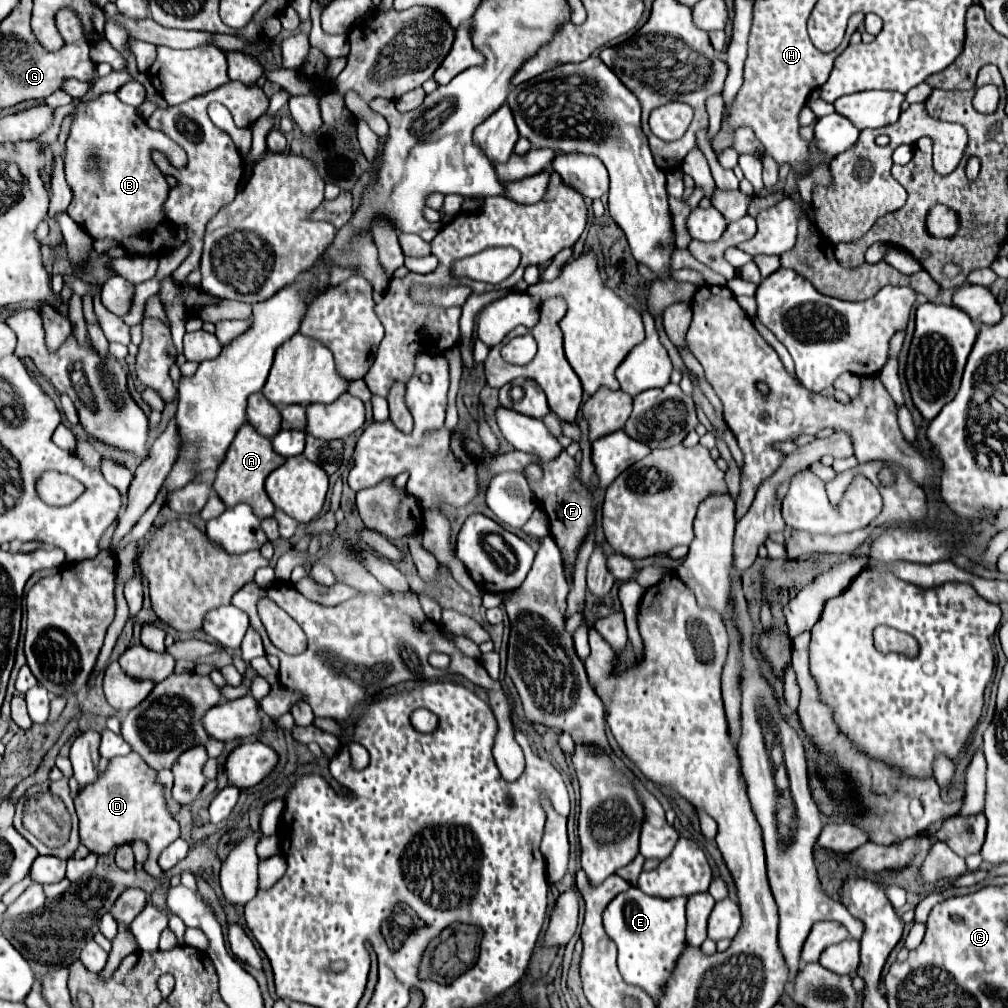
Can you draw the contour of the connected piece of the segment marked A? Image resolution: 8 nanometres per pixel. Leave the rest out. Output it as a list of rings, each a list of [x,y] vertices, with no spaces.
[[[243,424],[235,436],[235,440],[231,442],[225,460],[221,462],[221,466],[217,468],[217,478],[215,478],[215,492],[219,494],[219,498],[225,502],[227,508],[233,508],[241,502],[247,502],[251,508],[255,508],[255,514],[259,518],[267,518],[273,516],[275,506],[271,504],[267,492],[265,492],[265,480],[267,476],[285,464],[285,458],[279,456],[273,448],[271,448],[271,440],[257,434],[253,430],[251,424]]]

